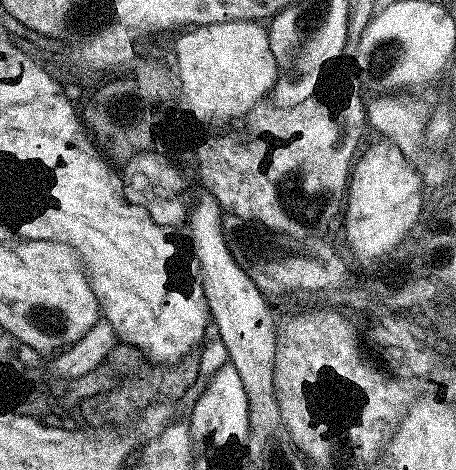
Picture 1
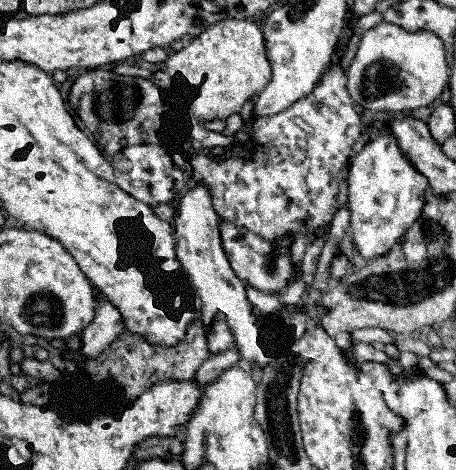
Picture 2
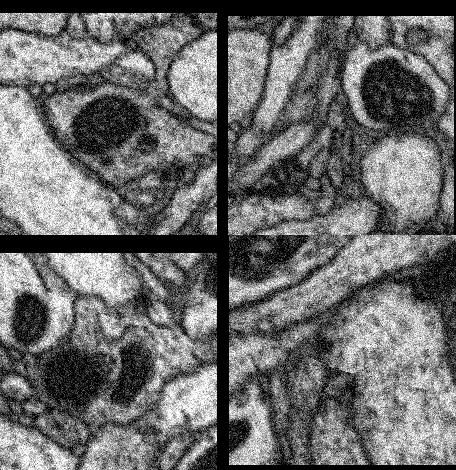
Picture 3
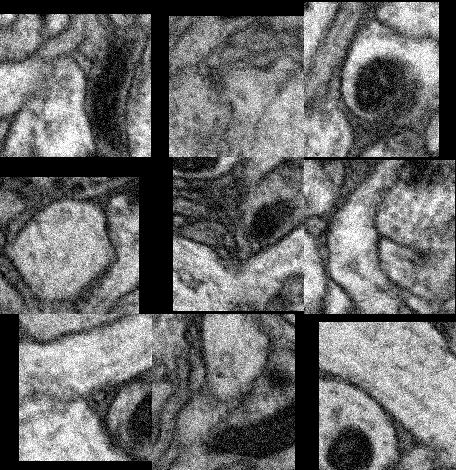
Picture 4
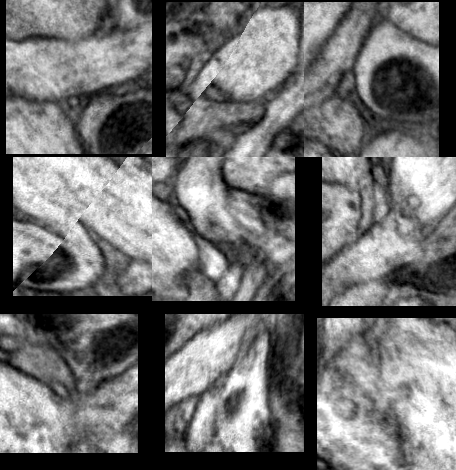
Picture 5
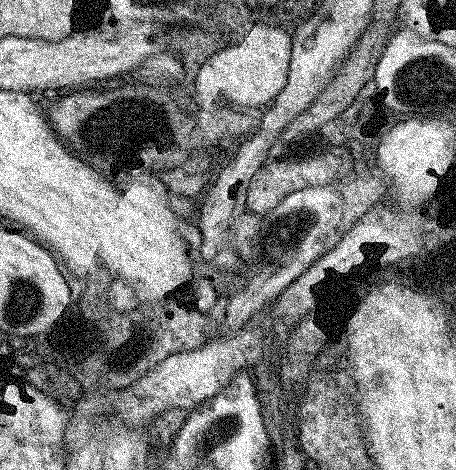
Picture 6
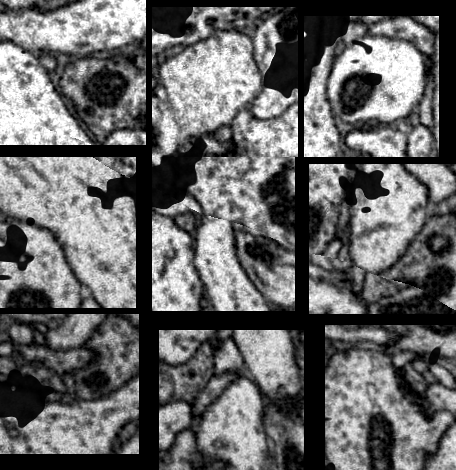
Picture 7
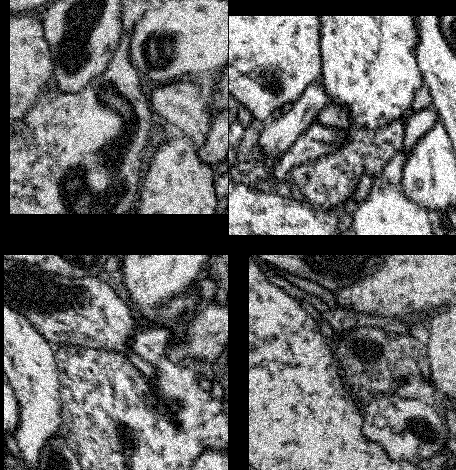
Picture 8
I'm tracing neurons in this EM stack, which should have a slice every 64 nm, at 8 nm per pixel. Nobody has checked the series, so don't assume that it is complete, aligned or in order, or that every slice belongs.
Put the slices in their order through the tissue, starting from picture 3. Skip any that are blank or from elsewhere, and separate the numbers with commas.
3, 6, 5, 4, 2, 7, 1, 8

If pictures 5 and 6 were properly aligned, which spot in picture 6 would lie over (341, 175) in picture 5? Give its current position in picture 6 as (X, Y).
(324, 179)

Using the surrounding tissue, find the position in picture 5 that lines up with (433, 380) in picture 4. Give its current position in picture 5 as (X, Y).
(132, 199)

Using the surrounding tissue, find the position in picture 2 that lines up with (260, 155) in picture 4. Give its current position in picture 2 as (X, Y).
(412, 458)

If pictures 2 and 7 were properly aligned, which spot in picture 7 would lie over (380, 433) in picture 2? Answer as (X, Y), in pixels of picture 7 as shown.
(403, 444)

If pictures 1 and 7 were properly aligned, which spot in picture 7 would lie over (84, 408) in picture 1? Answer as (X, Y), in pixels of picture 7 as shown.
(77, 381)

